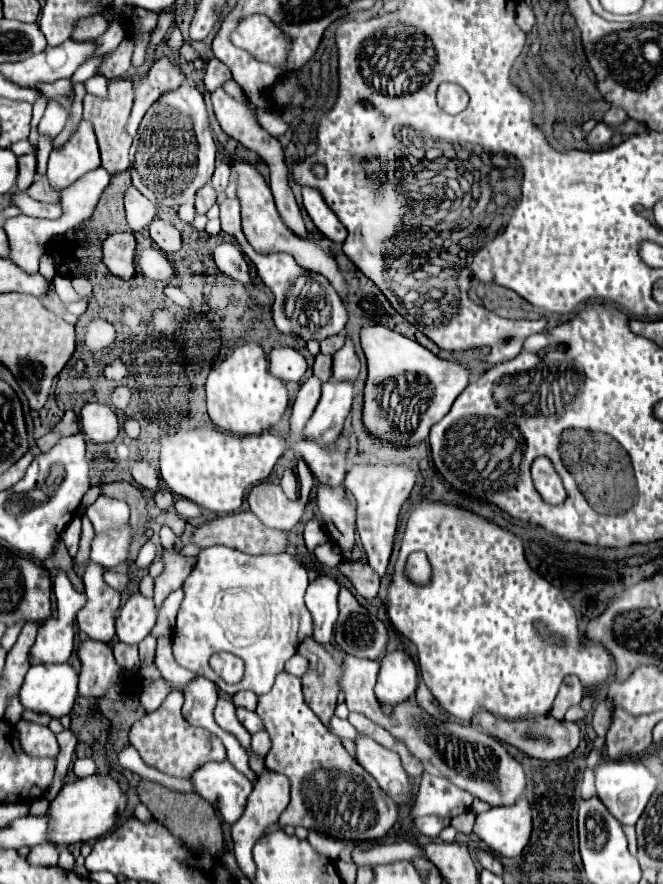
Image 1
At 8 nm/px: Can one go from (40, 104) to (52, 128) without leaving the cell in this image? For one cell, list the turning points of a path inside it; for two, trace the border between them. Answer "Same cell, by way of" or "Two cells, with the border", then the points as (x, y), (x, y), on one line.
Two cells, with the border (38, 127), (39, 122), (41, 122), (41, 118), (43, 117), (43, 114), (45, 114), (47, 105), (49, 105), (49, 102)

